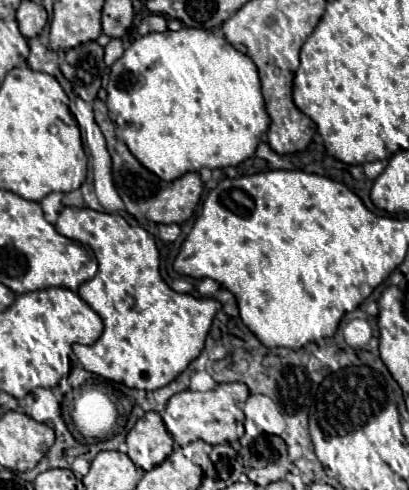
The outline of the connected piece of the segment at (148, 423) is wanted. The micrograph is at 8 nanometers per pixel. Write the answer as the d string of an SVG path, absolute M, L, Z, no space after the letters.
M147 412L127 434L129 458L141 470L159 466L173 450L174 440L157 412Z

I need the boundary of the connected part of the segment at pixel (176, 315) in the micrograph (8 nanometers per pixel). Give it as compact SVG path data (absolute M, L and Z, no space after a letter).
M67 206L55 222L59 234L91 246L99 270L95 280L79 286L79 296L103 318L105 330L91 346L73 344L85 370L129 388L157 390L177 378L205 344L207 332L221 304L213 298L177 294L159 276L155 238L139 226L129 226L119 214Z

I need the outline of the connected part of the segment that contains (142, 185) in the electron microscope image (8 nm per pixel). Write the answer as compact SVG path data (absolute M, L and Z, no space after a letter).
M95 100L93 102L93 112L95 112L95 122L99 124L105 140L107 140L107 150L111 154L111 176L113 176L113 184L121 196L121 200L125 202L125 208L131 216L143 216L149 222L159 222L159 224L183 224L187 218L191 218L191 214L195 212L199 200L201 200L201 192L203 192L203 182L199 178L197 172L189 172L185 176L181 176L179 180L173 182L163 182L161 178L157 178L153 172L149 172L131 152L129 148L117 140L115 136L115 126L109 118L107 106L103 100Z

